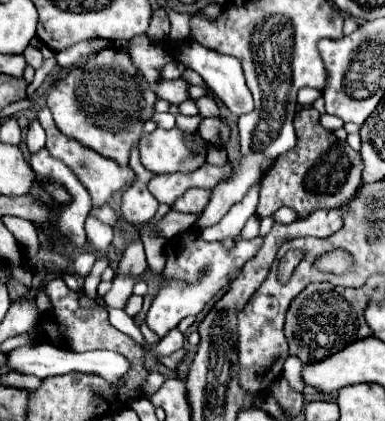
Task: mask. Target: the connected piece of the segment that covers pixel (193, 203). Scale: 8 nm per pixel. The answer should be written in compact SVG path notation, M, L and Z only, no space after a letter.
M193 188L181 194L181 198L177 198L177 202L173 202L171 208L177 212L201 212L207 200L209 200L209 190Z

